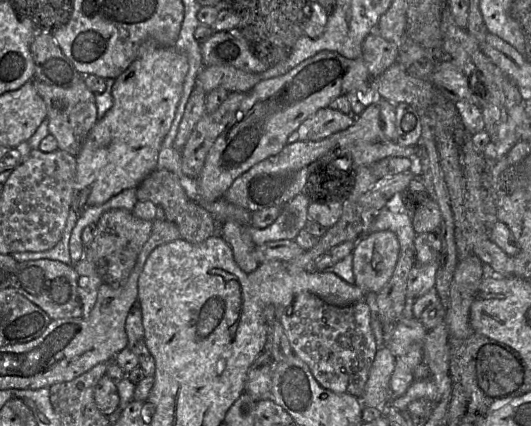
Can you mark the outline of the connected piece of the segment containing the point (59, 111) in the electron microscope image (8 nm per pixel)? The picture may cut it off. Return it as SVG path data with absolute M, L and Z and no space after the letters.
M33 79L31 81L37 94L44 100L46 104L48 131L49 134L56 139L58 144L58 150L65 151L76 157L80 152L86 138L88 137L90 130L98 121L95 94L88 89L83 79L78 81L78 83L70 88L50 86L37 79Z

